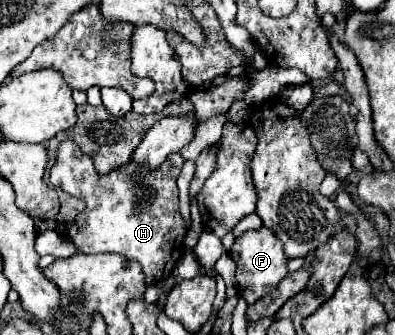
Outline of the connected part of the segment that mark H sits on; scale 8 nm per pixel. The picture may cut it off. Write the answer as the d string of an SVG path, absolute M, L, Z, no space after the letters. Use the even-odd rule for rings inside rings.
M63 140L57 164L51 168L51 184L85 200L85 210L75 218L77 234L71 234L79 252L123 254L143 266L147 284L157 284L163 282L163 278L169 278L175 262L183 256L183 238L187 234L187 224L179 212L179 188L175 184L181 166L181 154L171 154L157 168L129 160L119 170L101 176L87 154L83 154L71 140Z

